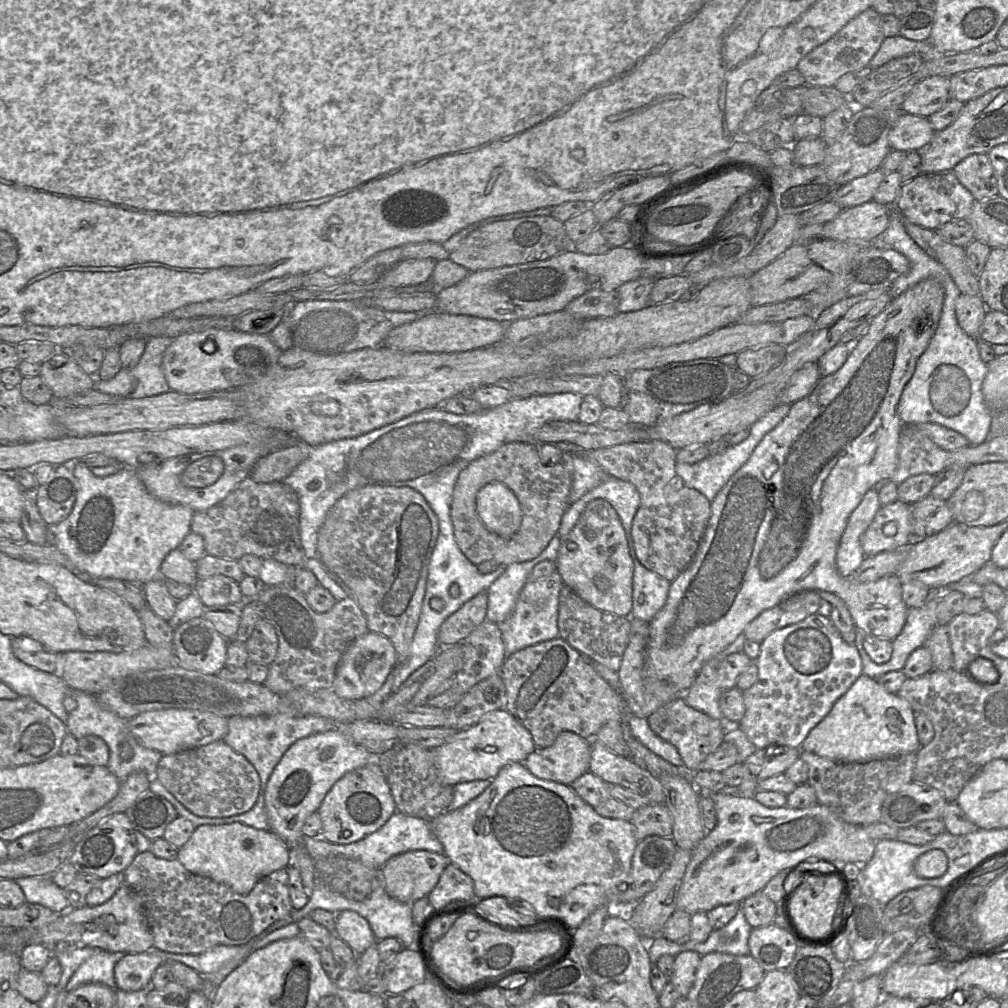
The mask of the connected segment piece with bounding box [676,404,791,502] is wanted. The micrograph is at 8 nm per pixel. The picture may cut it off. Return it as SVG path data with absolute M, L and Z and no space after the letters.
M778 404L750 427L749 436L744 441L729 446L721 454L708 456L694 464L677 462L676 472L678 476L681 477L687 486L698 490L712 502L727 481L748 461L764 436L774 429L789 413L790 408L791 404Z

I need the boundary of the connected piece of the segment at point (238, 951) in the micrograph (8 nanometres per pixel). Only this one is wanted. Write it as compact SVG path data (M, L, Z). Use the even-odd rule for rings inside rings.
M297 924L282 926L266 935L265 931L243 945L218 945L201 954L176 954L162 951L165 961L178 961L203 975L212 986L222 981L253 951L272 942L301 936Z

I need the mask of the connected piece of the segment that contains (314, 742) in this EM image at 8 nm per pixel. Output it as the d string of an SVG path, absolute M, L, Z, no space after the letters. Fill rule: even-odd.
M337 728L317 733L297 740L284 753L271 773L265 790L265 807L269 830L282 838L289 848L289 864L300 871L306 891L311 892L315 886L314 860L309 855L304 842L302 827L306 818L317 811L325 795L337 780L346 773L364 766L374 758L374 754L364 746L358 745Z

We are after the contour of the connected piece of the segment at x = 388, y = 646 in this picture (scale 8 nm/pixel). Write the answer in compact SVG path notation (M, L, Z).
M368 631L353 641L343 653L332 689L346 700L368 698L382 687L397 663L398 656L392 642L382 634Z

